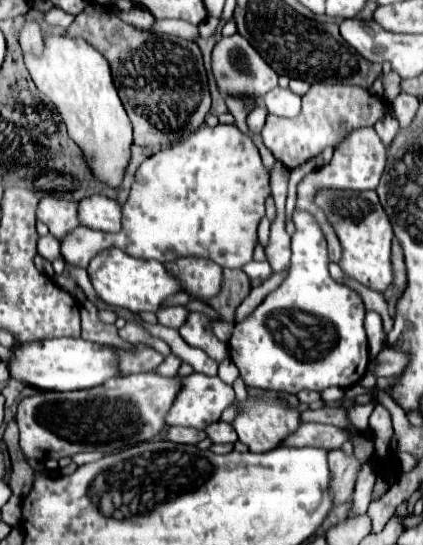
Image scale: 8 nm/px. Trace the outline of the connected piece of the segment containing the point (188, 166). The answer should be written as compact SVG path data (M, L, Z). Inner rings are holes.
M203 125L185 141L161 149L141 163L131 185L131 195L123 205L123 227L119 233L77 227L61 239L61 253L71 265L79 267L87 267L99 251L119 247L133 257L157 259L161 263L179 257L207 257L221 267L239 269L253 259L253 251L257 245L257 227L265 217L265 201L269 195L269 173L253 141L235 125Z

